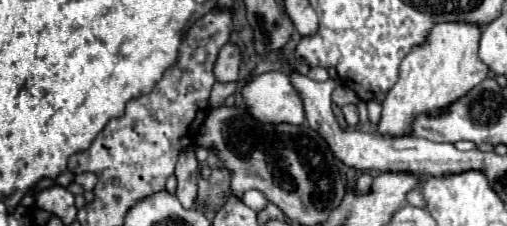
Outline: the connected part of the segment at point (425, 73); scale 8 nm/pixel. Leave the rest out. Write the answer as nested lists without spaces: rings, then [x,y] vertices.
[[[439,23],[433,27],[427,41],[419,47],[415,47],[401,63],[399,67],[399,81],[391,87],[383,101],[381,121],[377,123],[379,135],[391,135],[391,137],[403,137],[413,133],[413,119],[417,115],[437,115],[449,105],[453,105],[457,99],[467,95],[475,85],[479,85],[487,77],[487,65],[477,57],[481,27],[471,23]]]

